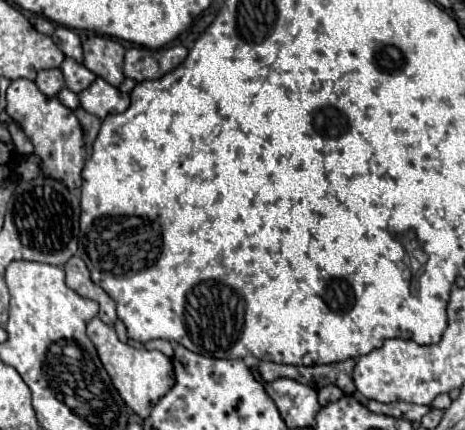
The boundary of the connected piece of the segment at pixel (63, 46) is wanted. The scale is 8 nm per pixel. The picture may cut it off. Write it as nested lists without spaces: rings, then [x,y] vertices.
[[[56,27],[54,35],[52,35],[52,41],[58,45],[58,49],[66,57],[72,57],[74,61],[82,63],[82,43],[80,43],[80,37],[72,29]]]

